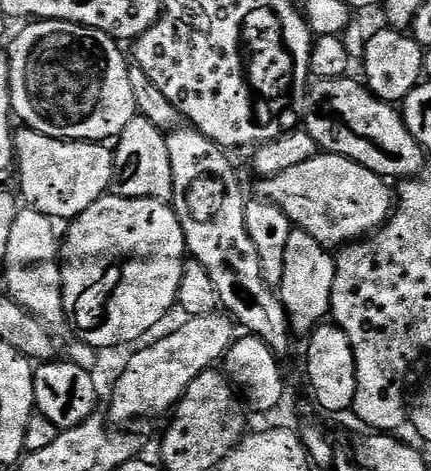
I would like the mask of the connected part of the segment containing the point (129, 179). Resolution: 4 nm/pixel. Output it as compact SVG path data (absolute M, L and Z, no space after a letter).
M136 115L117 137L113 148L115 154L115 179L113 192L116 196L134 200L170 201L173 197L173 162L169 158L167 136L160 128L153 126L145 117Z

